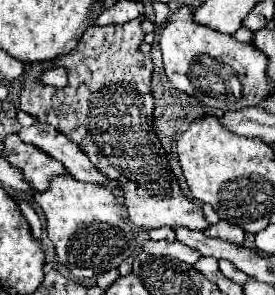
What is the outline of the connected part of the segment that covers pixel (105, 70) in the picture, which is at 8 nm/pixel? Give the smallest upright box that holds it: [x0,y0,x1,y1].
[19,16,209,230]

